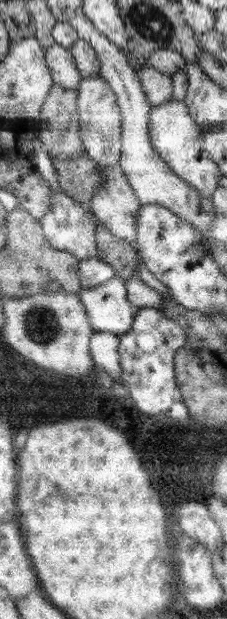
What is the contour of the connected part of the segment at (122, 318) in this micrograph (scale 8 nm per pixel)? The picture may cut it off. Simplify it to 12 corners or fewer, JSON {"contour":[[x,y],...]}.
{"contour":[[121,278],[78,293],[94,330],[123,335],[137,309]]}

